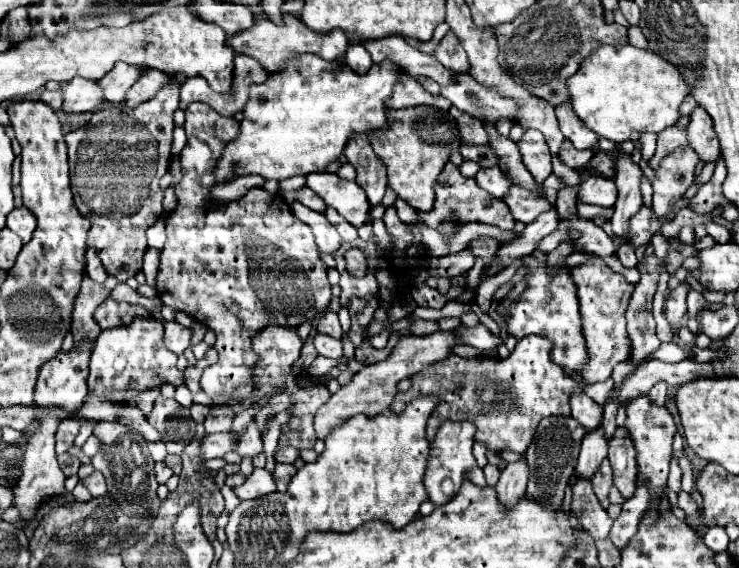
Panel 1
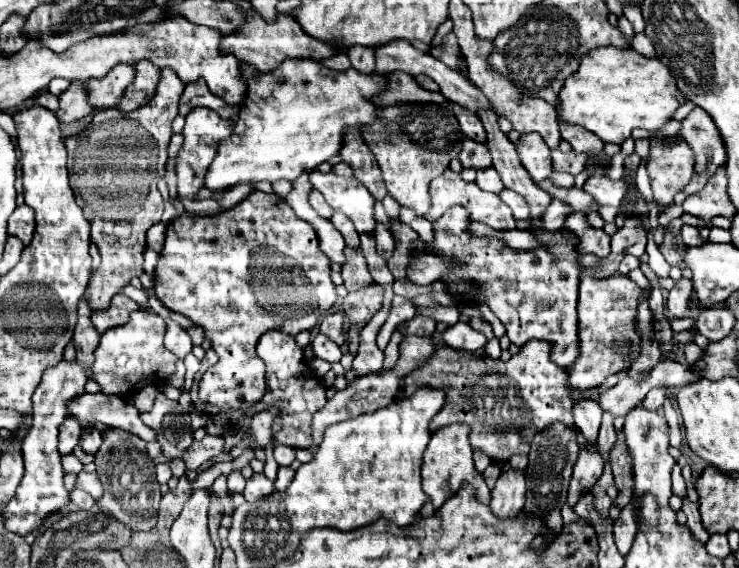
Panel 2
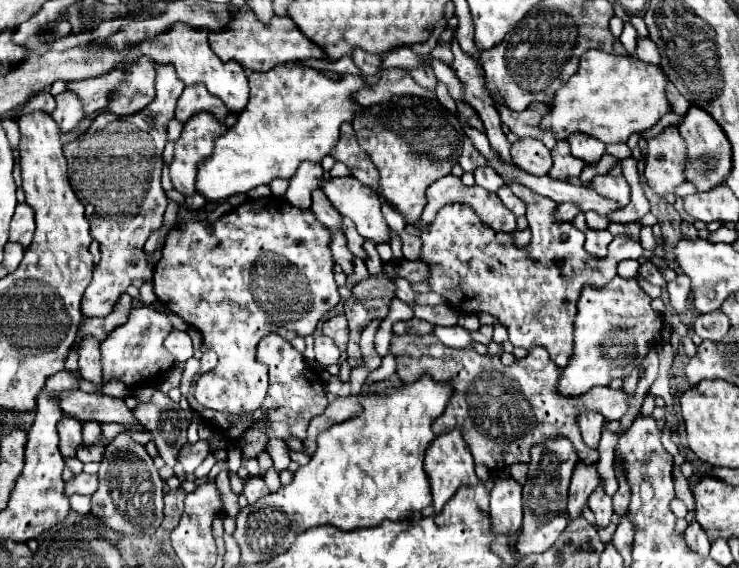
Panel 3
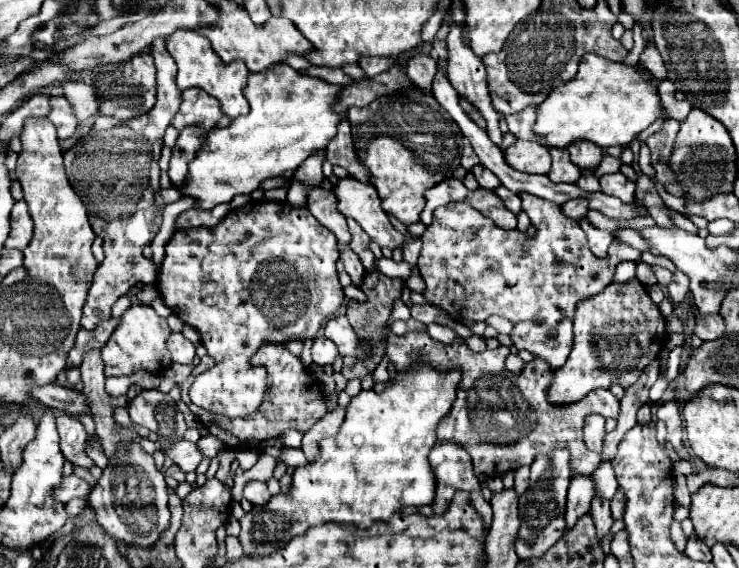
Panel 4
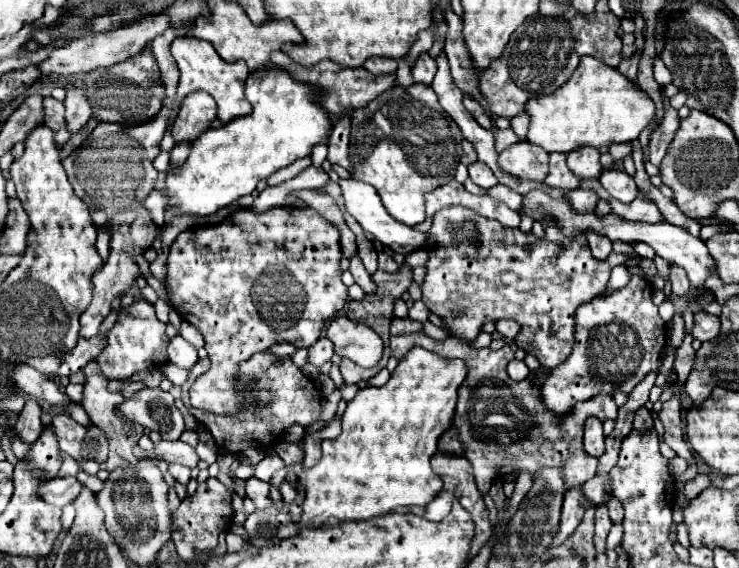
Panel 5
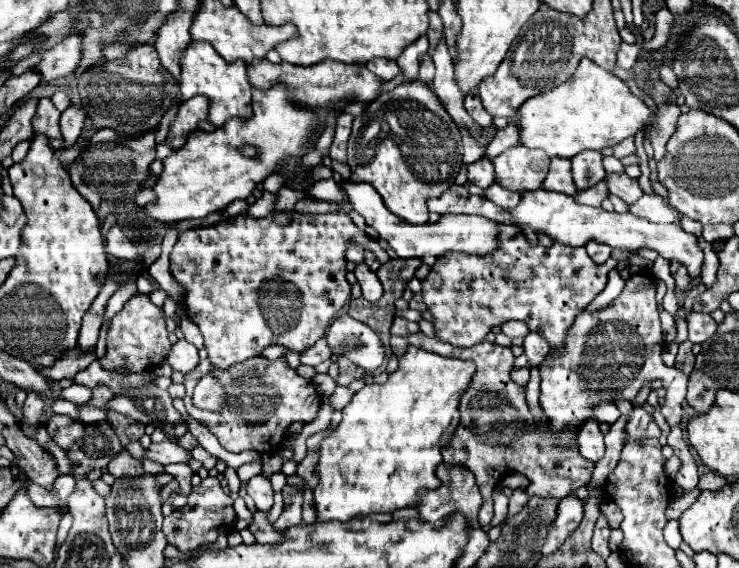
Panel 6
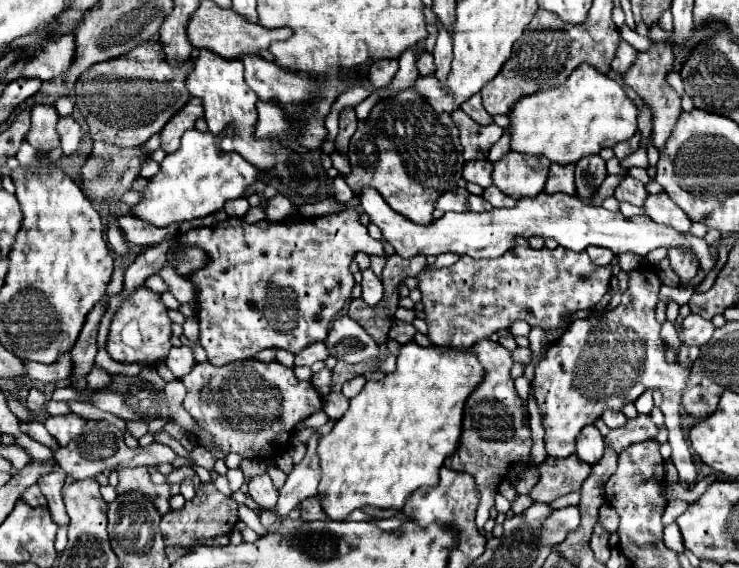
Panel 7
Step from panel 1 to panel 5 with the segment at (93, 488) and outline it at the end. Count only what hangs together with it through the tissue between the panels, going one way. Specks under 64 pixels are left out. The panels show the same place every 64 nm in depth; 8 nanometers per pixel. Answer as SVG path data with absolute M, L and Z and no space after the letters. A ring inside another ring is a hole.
M58 476L56 480L50 480L48 484L44 484L40 488L40 494L50 504L62 508L68 502L76 500L76 496L80 494L80 488L82 488L82 482L78 478L74 478L74 476L66 476L66 478Z

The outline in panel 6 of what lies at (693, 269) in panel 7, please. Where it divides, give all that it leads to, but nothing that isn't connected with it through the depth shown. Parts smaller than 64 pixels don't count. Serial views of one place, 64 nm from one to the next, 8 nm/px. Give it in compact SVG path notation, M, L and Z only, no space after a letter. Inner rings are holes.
M670 262L670 268L672 268L672 276L674 276L674 280L676 280L676 290L688 292L690 276L688 276L686 268L684 268L680 262Z

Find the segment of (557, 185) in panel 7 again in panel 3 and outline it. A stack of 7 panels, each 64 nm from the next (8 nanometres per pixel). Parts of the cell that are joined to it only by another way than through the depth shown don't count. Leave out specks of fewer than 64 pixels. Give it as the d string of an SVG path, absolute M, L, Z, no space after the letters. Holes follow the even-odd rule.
M560 140L556 144L556 148L552 150L552 158L554 158L554 166L550 170L550 176L556 178L556 180L566 180L570 176L578 178L582 168L586 166L582 160L576 160L572 154L570 154L570 146L566 140Z

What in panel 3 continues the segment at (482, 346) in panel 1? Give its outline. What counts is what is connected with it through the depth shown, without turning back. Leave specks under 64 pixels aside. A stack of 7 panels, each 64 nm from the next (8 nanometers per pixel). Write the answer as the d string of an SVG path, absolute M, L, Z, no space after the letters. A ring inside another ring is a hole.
M436 326L434 334L438 340L450 348L474 348L474 334L462 326Z

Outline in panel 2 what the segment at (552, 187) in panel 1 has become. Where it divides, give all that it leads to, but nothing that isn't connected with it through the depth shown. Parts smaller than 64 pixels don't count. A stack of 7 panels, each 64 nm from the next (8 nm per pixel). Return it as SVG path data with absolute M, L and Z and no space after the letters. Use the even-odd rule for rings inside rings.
M553 172L550 180L557 187L570 188L574 186L574 176L568 173Z

